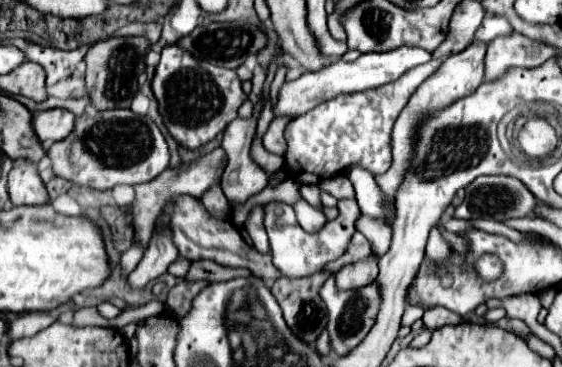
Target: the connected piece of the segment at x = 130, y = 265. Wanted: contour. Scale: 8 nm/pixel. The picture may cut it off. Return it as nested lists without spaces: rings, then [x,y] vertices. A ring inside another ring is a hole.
[[[133,237],[131,249],[129,249],[129,251],[125,251],[125,253],[123,253],[123,257],[121,257],[121,265],[123,265],[123,271],[125,271],[125,273],[133,271],[133,269],[137,267],[137,263],[139,263],[139,259],[141,259],[141,257],[143,257],[143,249],[141,249],[141,243],[137,243],[137,239]]]

